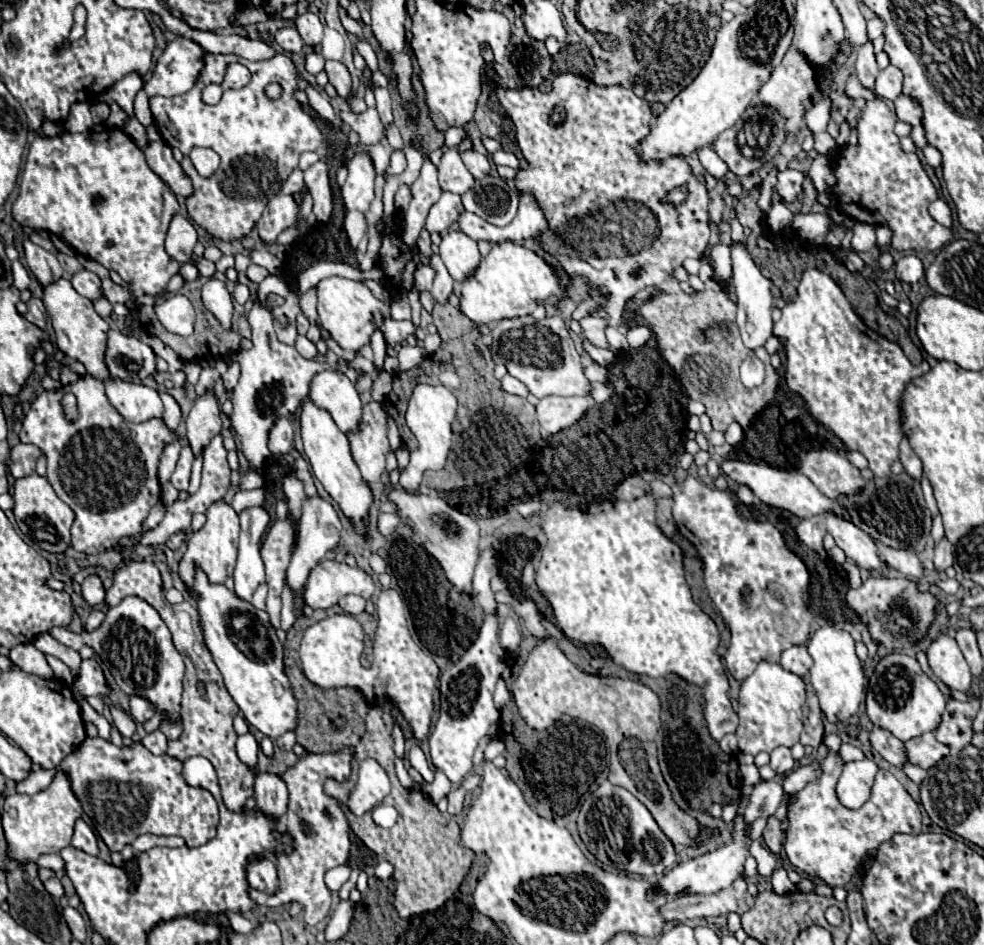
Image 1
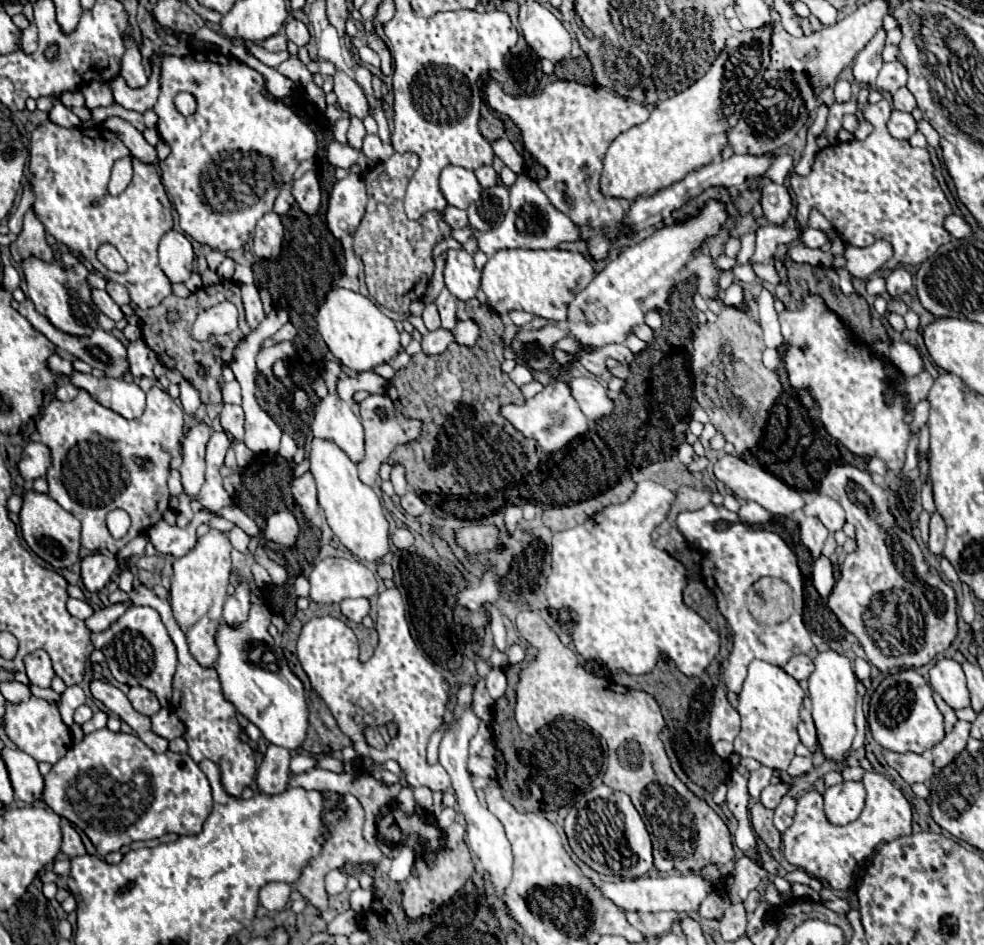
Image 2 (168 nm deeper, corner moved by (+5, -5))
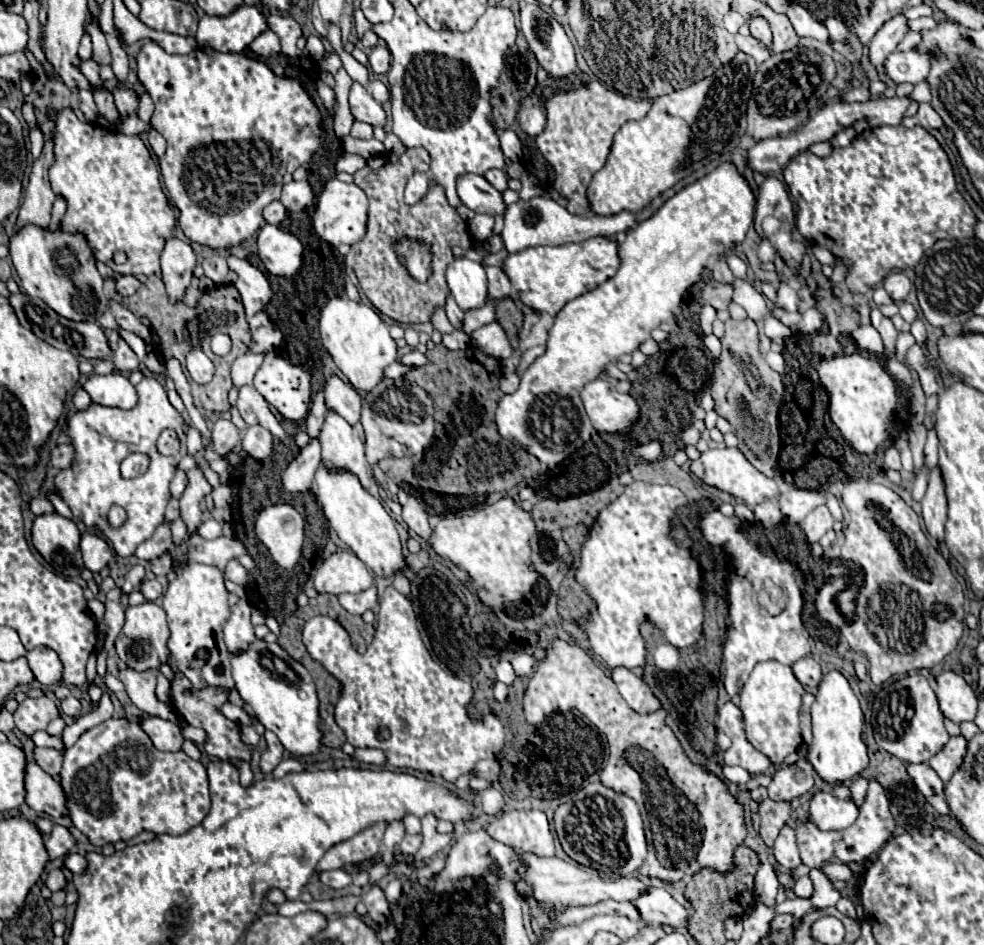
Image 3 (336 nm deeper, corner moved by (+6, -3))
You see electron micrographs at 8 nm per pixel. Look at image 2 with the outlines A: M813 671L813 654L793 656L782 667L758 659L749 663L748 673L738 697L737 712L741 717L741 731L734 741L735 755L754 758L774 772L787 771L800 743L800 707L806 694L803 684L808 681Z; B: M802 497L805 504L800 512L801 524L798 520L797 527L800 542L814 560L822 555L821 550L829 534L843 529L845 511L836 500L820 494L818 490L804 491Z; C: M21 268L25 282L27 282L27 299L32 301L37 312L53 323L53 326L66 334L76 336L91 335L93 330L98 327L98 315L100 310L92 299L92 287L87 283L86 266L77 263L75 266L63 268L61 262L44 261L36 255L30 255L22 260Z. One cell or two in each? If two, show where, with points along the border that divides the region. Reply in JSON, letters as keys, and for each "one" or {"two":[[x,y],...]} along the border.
{"A":{"two":[[781,667],[792,677],[802,684]]},"B":{"two":[[801,516],[816,517],[829,533]]},"C":"one"}

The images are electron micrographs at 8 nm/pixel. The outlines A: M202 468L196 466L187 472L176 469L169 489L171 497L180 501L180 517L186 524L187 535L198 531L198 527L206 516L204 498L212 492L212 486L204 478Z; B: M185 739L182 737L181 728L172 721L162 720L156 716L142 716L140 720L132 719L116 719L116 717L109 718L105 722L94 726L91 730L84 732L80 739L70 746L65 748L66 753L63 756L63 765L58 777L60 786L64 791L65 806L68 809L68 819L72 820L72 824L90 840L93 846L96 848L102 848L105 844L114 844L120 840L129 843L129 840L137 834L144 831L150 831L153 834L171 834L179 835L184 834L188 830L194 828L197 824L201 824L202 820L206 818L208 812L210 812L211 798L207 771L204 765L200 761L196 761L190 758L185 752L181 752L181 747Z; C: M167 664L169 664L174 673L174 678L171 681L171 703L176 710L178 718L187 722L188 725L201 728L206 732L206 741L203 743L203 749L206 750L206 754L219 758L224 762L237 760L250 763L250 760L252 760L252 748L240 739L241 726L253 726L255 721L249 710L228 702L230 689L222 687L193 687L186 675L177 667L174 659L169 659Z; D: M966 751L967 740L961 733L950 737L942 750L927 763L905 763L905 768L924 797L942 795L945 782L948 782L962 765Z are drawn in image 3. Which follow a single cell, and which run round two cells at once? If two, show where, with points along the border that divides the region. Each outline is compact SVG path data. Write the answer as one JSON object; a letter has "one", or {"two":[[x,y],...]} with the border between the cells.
{"A":{"two":[[185,472],[186,484],[179,499]]},"B":{"two":[[138,720],[139,727],[157,749],[180,751]]},"C":{"two":[[227,702],[220,707],[220,710],[240,727]]},"D":{"two":[[927,762],[935,773],[944,783]]}}

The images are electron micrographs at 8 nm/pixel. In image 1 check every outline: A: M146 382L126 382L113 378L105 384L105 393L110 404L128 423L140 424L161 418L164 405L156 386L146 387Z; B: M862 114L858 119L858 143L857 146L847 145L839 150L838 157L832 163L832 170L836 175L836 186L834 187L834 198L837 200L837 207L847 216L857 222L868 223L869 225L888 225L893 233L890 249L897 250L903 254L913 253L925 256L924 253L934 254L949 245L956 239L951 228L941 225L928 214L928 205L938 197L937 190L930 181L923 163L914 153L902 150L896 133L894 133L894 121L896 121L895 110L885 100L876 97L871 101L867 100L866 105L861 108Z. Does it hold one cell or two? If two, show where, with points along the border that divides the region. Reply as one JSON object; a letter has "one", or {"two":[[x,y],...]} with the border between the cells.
{"A":"one","B":"one"}

